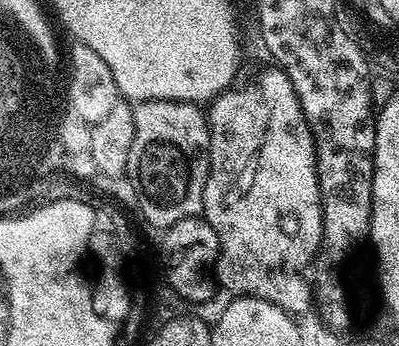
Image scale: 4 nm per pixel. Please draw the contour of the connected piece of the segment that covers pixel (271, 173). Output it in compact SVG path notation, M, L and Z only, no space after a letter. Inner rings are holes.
M279 68L264 70L257 78L252 78L249 82L241 81L231 88L223 90L217 98L213 98L206 110L208 119L208 135L210 144L207 148L208 155L208 178L204 182L204 209L203 218L214 228L214 232L220 241L220 256L216 260L214 267L214 278L220 281L219 285L223 289L229 290L233 296L247 296L249 298L261 298L267 302L272 302L276 306L284 309L285 314L301 316L308 309L314 306L314 286L304 273L308 270L308 265L317 261L320 253L320 241L322 240L322 208L320 207L320 185L316 175L316 142L312 138L312 130L308 127L308 122L304 118L304 113L300 107L298 96L290 84L290 80L284 71Z

